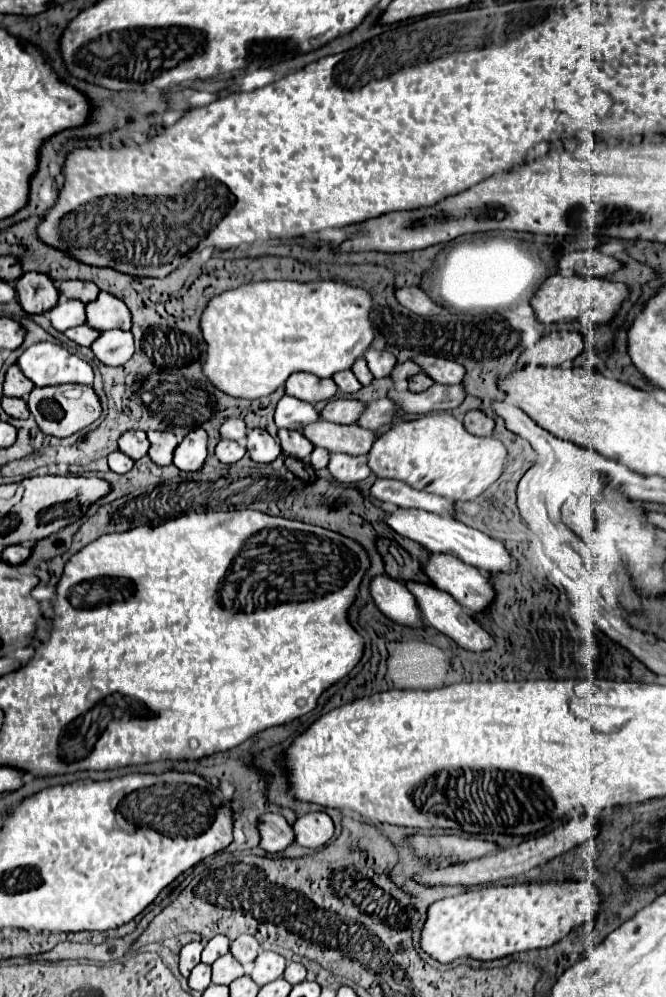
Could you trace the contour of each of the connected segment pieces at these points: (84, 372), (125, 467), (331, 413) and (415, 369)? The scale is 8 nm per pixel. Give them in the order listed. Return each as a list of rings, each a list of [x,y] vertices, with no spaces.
[[[41,341],[27,347],[17,365],[37,387],[61,383],[93,383],[91,365],[85,359],[69,353],[63,345],[51,341]]]
[[[113,451],[109,455],[109,467],[115,473],[129,473],[133,469],[133,465],[135,465],[135,461],[131,457],[127,457],[125,453],[121,453],[121,451]]]
[[[333,399],[325,405],[321,411],[323,419],[339,423],[339,425],[349,425],[359,421],[359,415],[365,411],[365,403],[359,399]]]
[[[405,361],[405,363],[397,363],[393,373],[391,373],[391,379],[409,379],[413,375],[421,373],[421,367],[415,363],[415,361]]]

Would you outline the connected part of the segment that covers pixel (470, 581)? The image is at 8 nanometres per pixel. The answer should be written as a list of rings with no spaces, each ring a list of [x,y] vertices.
[[[433,553],[423,567],[433,585],[453,595],[453,599],[471,615],[485,613],[495,601],[495,587],[477,567],[465,565],[451,555]]]

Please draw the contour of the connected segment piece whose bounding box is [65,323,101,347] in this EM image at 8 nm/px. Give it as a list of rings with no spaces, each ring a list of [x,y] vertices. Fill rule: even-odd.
[[[87,323],[81,325],[81,327],[73,327],[73,329],[67,329],[65,335],[75,341],[77,345],[83,345],[83,347],[89,347],[101,333],[97,333],[97,329],[91,329]]]

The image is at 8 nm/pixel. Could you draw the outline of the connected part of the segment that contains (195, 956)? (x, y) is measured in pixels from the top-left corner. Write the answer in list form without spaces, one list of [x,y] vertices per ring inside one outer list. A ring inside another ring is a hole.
[[[189,943],[181,949],[179,953],[179,969],[181,969],[181,975],[189,977],[191,969],[201,961],[201,951],[203,951],[203,943]]]

